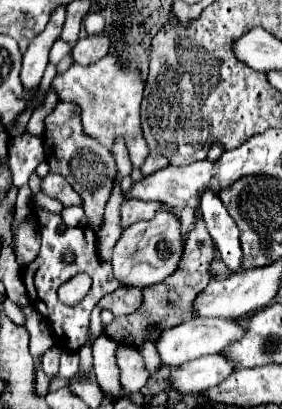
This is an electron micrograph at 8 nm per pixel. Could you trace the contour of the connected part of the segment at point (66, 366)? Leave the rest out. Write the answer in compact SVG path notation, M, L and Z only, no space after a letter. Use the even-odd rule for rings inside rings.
M64 353L62 359L60 359L58 375L54 375L54 377L68 381L76 375L76 371L78 371L78 353Z

